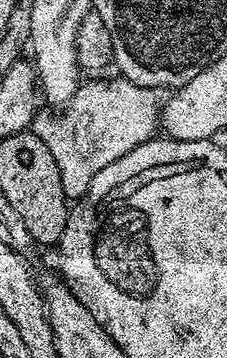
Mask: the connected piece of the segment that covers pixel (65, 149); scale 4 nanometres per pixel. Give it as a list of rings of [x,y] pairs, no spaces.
[[[123,77],[117,80],[117,83],[88,83],[85,87],[83,84],[82,94],[71,106],[61,110],[64,111],[61,115],[37,114],[31,120],[32,134],[48,146],[50,153],[54,153],[54,161],[58,161],[62,189],[69,200],[79,201],[90,189],[90,181],[106,165],[148,142],[157,132],[162,110],[162,99],[156,96],[159,94],[153,88],[139,87]]]

